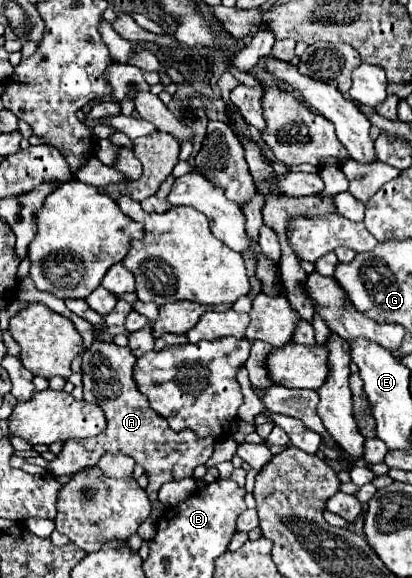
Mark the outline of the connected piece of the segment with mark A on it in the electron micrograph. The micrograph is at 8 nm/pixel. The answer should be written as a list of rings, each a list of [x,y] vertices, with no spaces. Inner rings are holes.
[[[95,341],[91,349],[83,353],[83,399],[89,403],[97,403],[105,417],[107,429],[95,439],[71,439],[63,445],[61,453],[47,465],[47,469],[55,475],[73,475],[81,469],[93,467],[99,463],[103,453],[123,453],[131,455],[147,473],[149,485],[147,495],[153,503],[157,503],[157,491],[163,483],[173,479],[185,479],[193,475],[197,465],[205,465],[213,453],[215,439],[213,437],[197,437],[193,431],[185,429],[175,433],[161,415],[155,415],[149,407],[145,395],[141,395],[133,381],[133,365],[135,355],[129,347],[117,347],[113,341]]]

